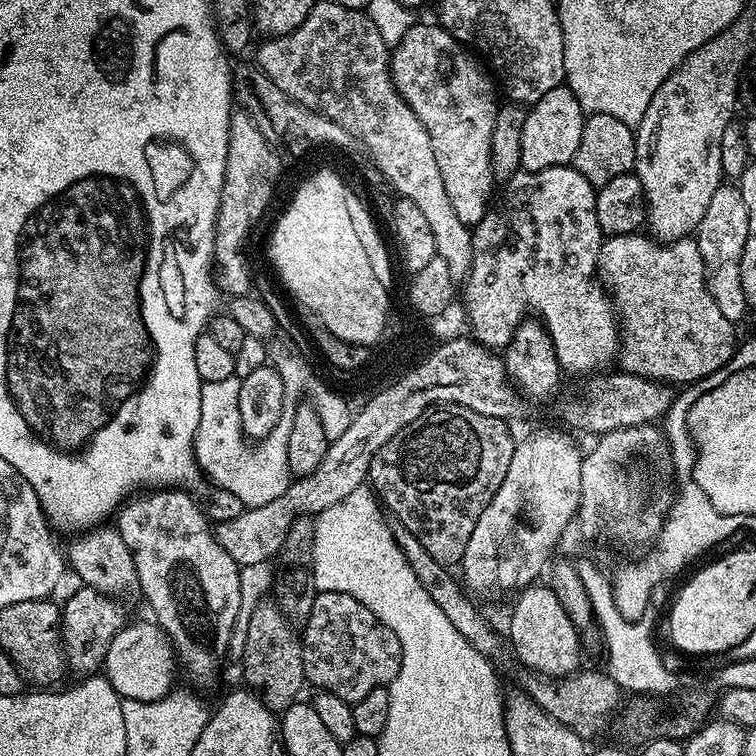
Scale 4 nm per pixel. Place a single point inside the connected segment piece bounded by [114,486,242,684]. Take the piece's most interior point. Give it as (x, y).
(193, 586)

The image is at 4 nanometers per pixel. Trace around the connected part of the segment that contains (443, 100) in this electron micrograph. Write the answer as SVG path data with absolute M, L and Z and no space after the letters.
M436 22L413 23L402 42L391 49L390 59L392 81L398 94L402 94L406 106L418 114L418 122L430 134L438 171L442 173L446 194L450 194L458 218L466 225L476 225L488 212L493 199L490 134L494 134L498 107L493 77L465 45Z

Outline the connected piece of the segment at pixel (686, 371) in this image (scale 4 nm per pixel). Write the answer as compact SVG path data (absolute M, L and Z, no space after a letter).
M627 232L621 236L607 237L604 245L600 247L600 253L598 254L598 280L610 293L613 305L618 309L618 324L622 329L618 364L623 371L634 374L635 376L641 376L647 380L662 380L669 386L677 386L676 384L680 384L679 386L687 386L696 383L697 380L706 378L710 374L714 374L714 370L726 366L729 358L736 353L738 339L736 340L736 332L732 329L735 328L733 321L727 320L722 314L722 310L718 310L714 298L710 298L710 290L706 286L706 278L704 277L702 254L698 250L695 239L685 238L682 240L661 242L651 235L641 234L640 232Z

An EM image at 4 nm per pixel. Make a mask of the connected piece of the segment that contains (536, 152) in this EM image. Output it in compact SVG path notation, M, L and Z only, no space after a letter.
M561 86L542 94L538 102L528 108L526 126L522 126L522 158L520 166L523 171L537 172L563 164L571 165L582 138L582 126L586 113L580 108L578 98L567 86Z

